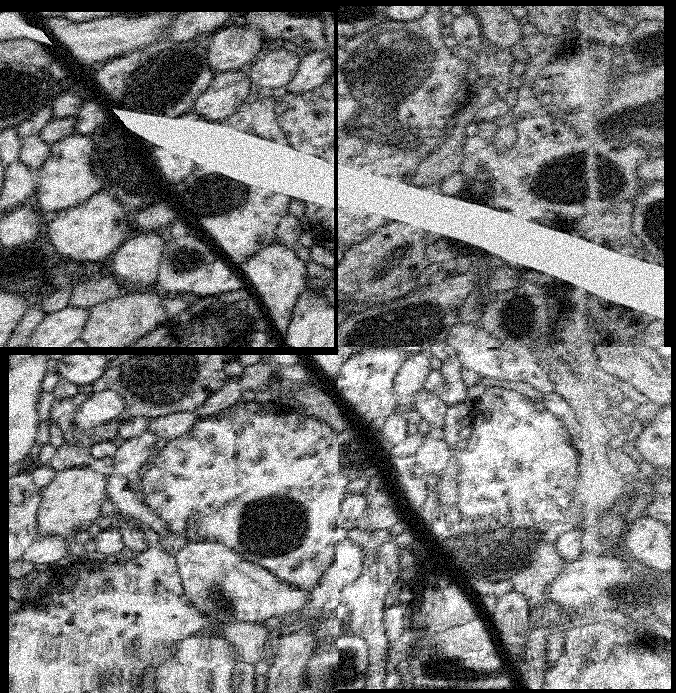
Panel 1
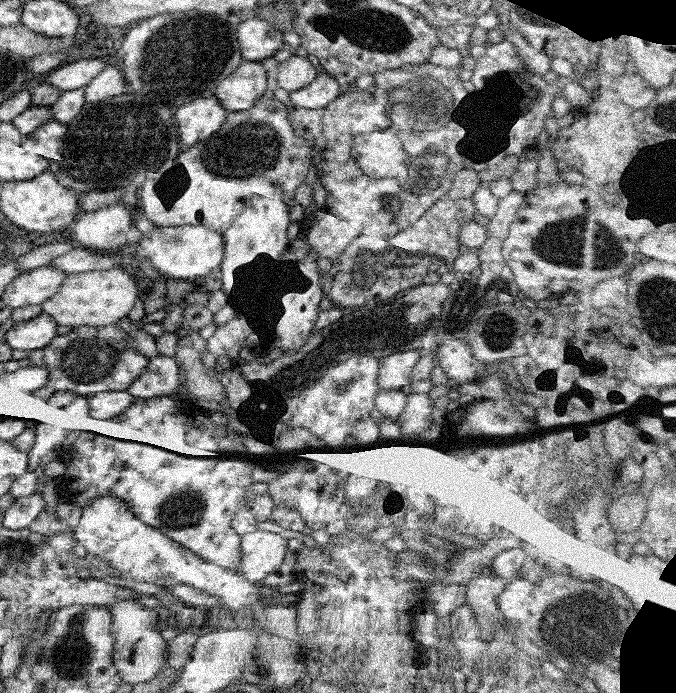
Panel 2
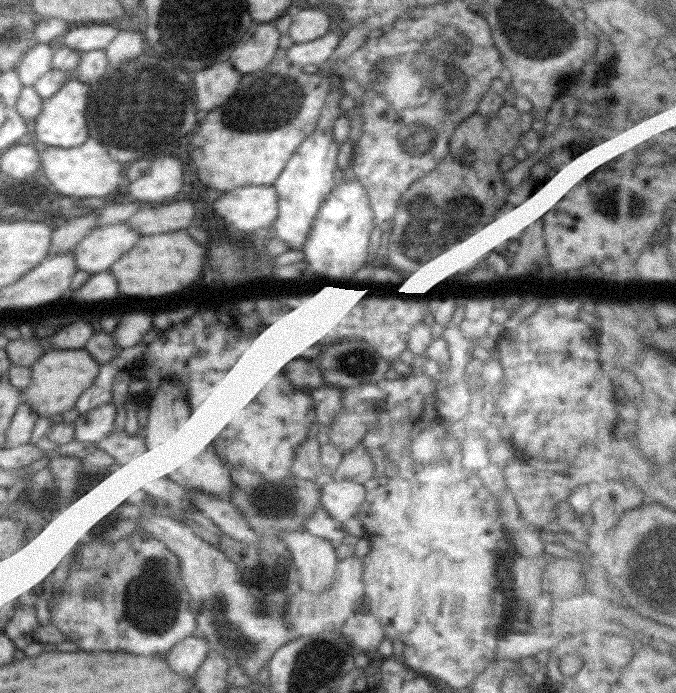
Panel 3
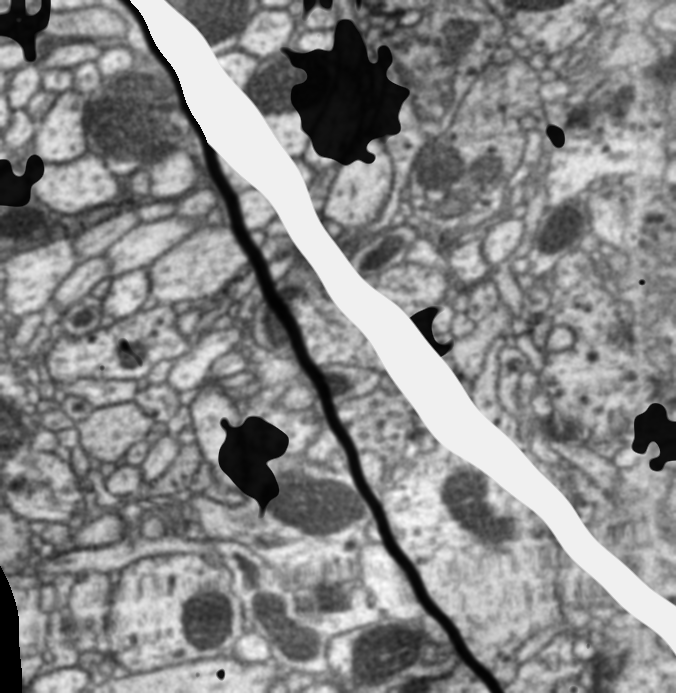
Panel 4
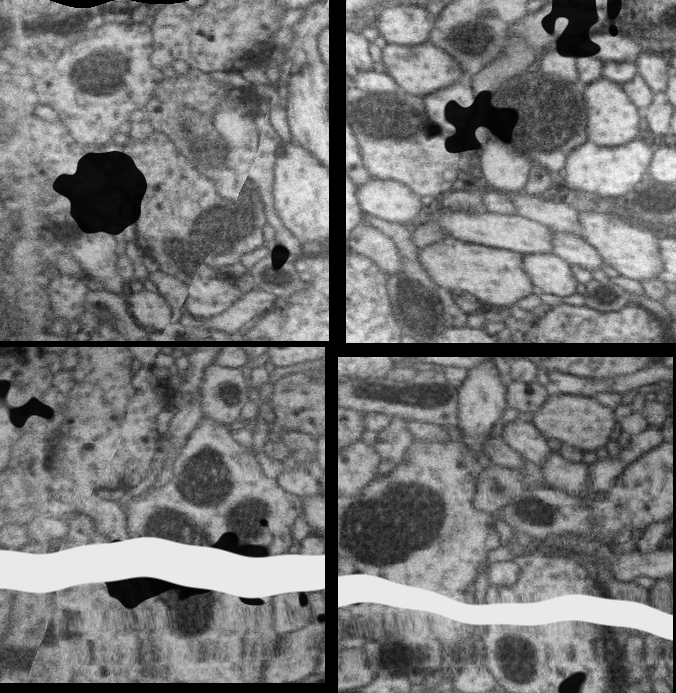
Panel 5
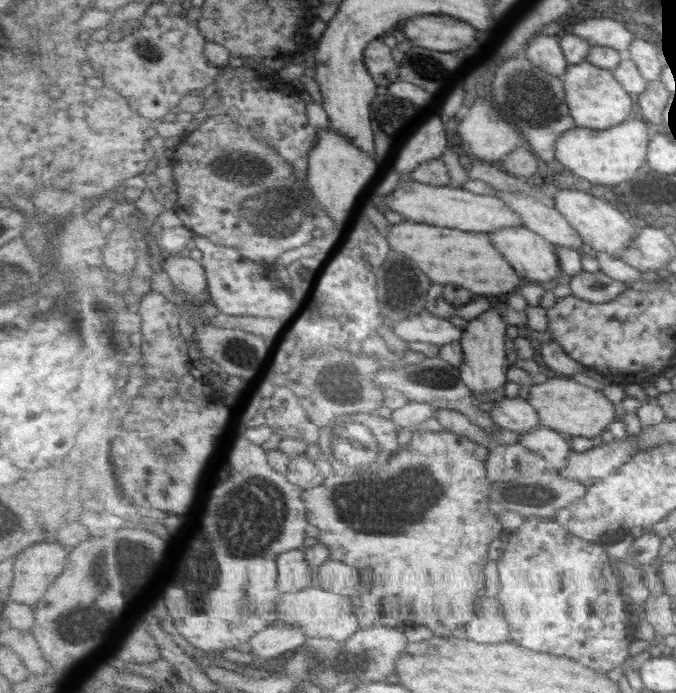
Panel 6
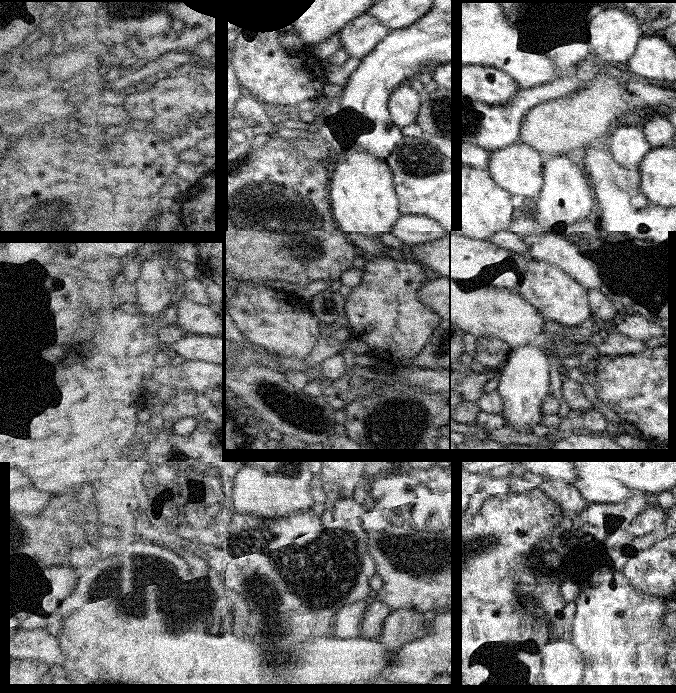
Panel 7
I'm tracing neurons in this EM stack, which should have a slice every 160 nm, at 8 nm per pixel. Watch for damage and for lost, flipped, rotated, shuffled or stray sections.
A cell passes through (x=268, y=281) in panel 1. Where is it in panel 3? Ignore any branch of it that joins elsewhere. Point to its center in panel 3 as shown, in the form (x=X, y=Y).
(x=306, y=178)

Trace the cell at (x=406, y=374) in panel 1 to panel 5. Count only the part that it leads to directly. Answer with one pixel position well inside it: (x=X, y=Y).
(x=151, y=309)

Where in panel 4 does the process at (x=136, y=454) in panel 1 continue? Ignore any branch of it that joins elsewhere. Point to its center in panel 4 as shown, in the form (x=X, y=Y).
(x=187, y=373)

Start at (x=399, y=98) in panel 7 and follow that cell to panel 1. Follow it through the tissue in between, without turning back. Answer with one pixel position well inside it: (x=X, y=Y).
(x=278, y=68)

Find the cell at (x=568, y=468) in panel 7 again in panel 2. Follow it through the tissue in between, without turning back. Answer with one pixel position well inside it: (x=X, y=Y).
(x=25, y=510)

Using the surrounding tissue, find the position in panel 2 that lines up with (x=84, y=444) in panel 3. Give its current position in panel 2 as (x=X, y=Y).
(x=22, y=528)

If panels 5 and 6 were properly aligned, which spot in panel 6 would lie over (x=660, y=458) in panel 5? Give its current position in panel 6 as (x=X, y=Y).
(x=670, y=450)

